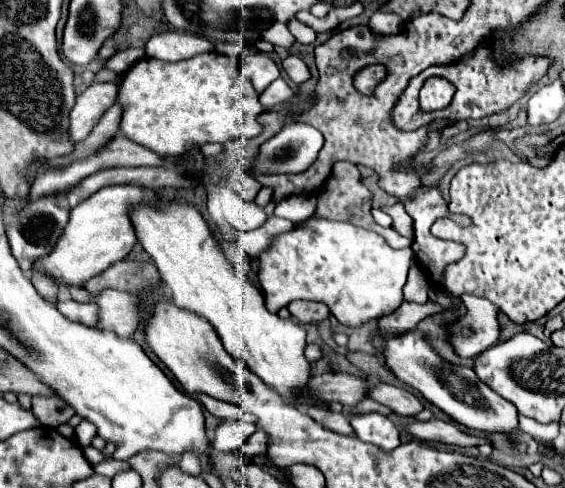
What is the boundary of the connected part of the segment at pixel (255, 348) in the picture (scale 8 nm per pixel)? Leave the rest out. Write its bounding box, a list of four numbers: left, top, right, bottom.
[132,201,310,401]

